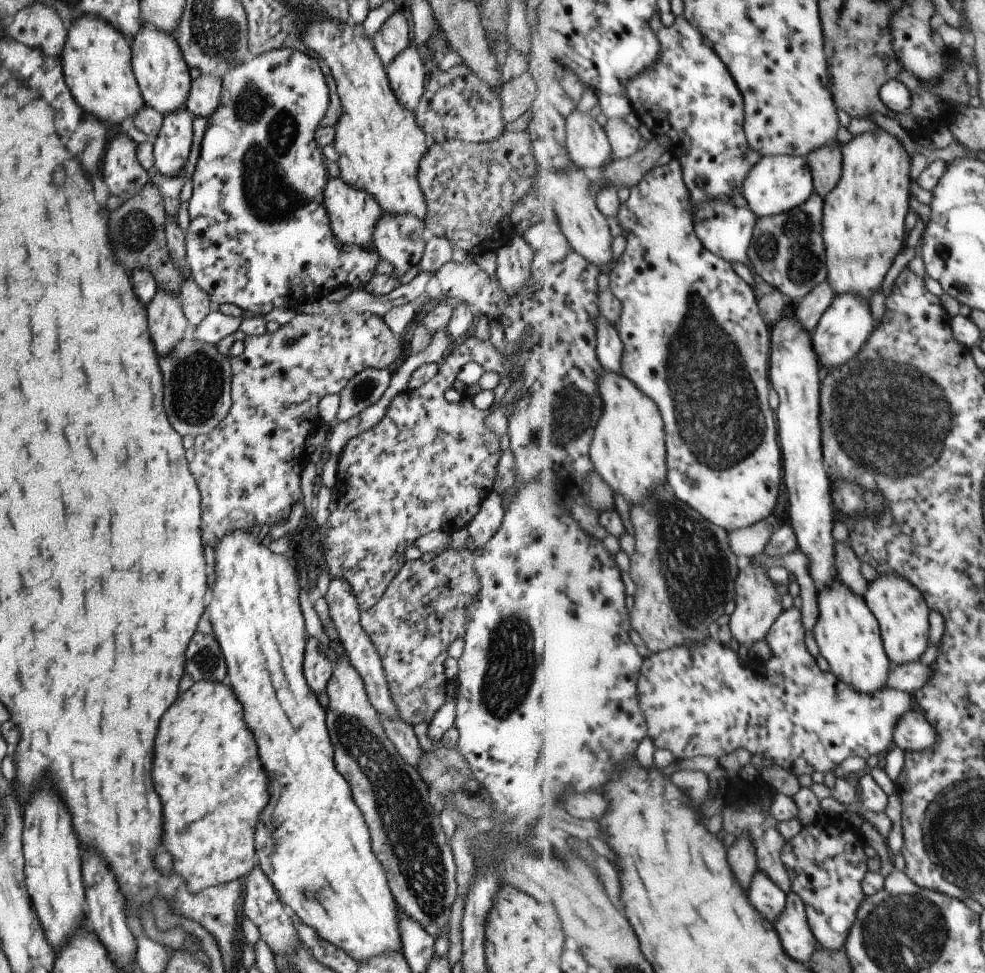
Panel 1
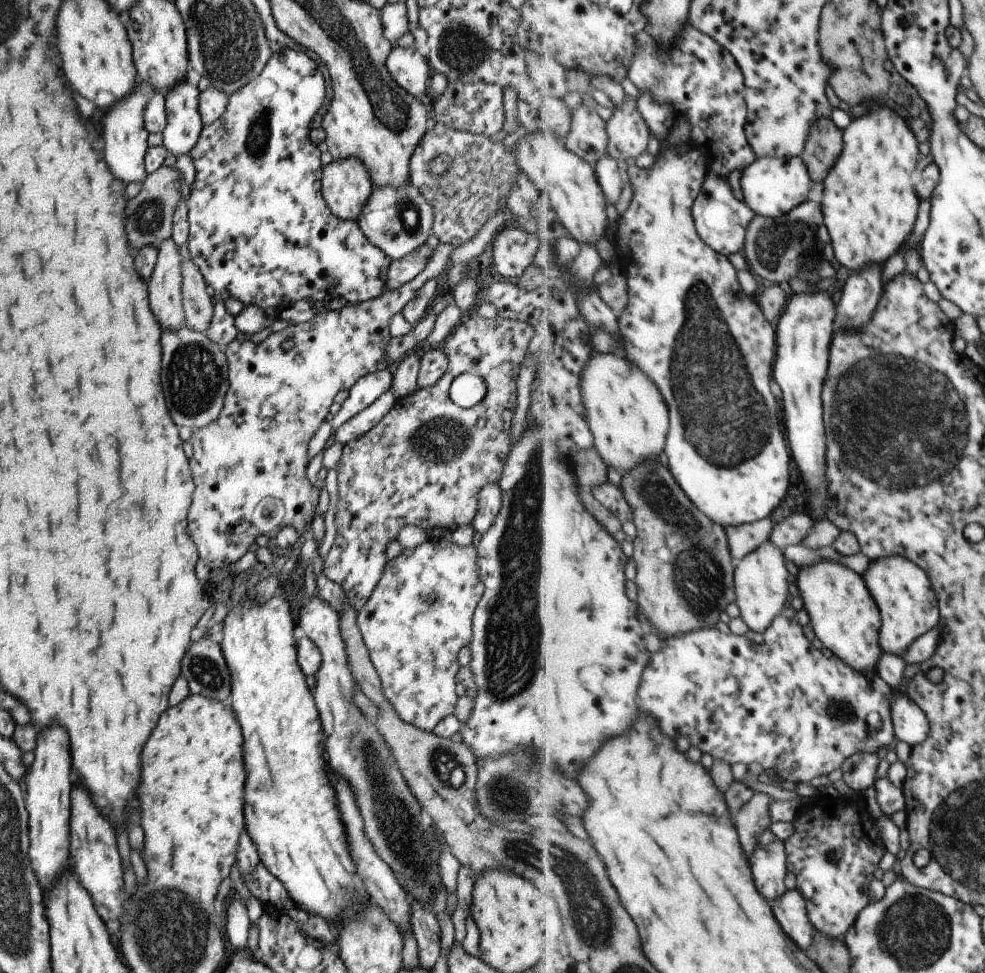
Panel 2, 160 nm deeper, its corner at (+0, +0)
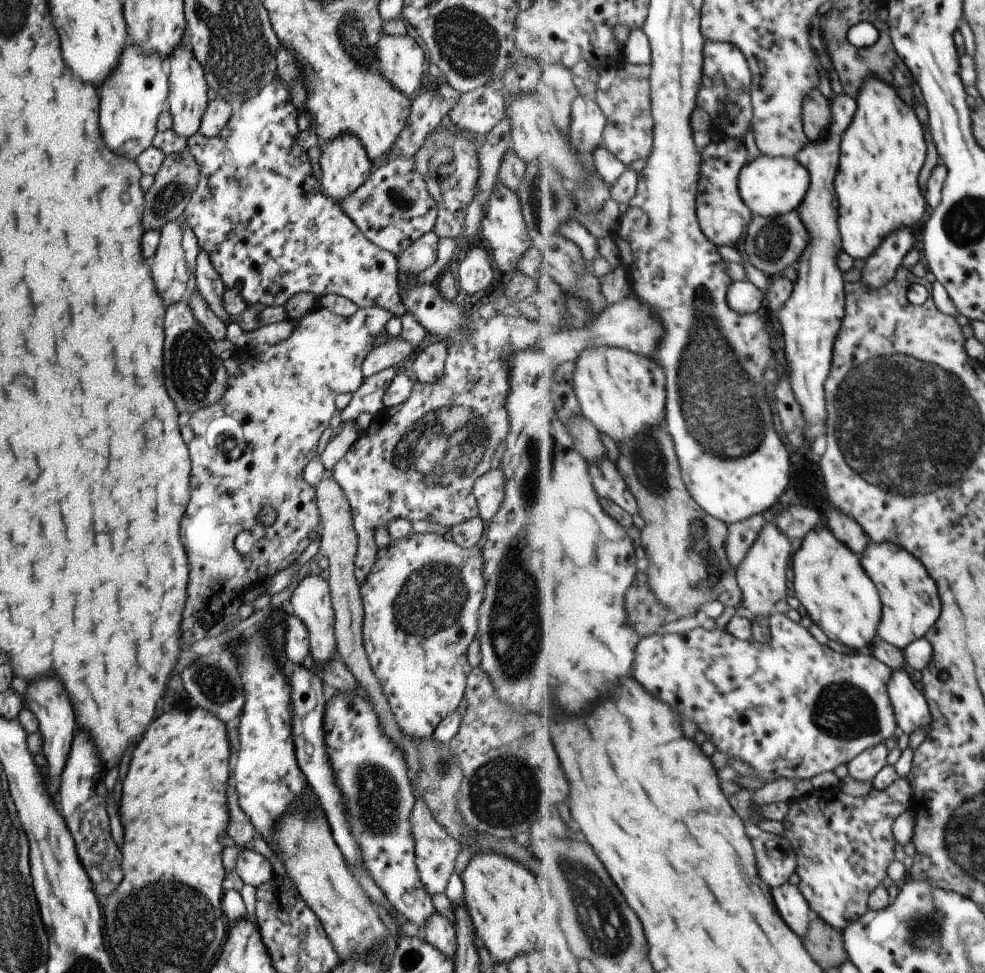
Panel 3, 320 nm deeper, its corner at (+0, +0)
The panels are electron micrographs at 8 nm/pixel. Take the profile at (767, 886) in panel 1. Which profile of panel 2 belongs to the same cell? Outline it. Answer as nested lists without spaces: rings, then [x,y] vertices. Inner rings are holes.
[[[770,828],[759,838],[759,844],[753,851],[753,874],[757,878],[757,888],[765,894],[765,898],[777,900],[788,891],[786,844]]]

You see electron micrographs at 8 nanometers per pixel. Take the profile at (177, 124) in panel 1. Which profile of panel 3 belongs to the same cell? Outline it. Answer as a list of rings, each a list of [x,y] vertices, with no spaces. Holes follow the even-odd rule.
[[[187,39],[181,40],[181,44],[172,50],[165,61],[165,68],[168,75],[167,109],[170,112],[172,122],[170,128],[186,140],[186,138],[198,132],[202,114],[208,105],[208,86],[203,77],[203,69],[195,60]]]

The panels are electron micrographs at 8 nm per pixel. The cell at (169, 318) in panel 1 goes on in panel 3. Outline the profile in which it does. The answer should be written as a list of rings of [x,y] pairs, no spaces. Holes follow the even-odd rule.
[[[183,218],[167,221],[160,229],[156,251],[149,258],[150,273],[164,304],[185,298],[185,282],[189,272],[181,248]]]

